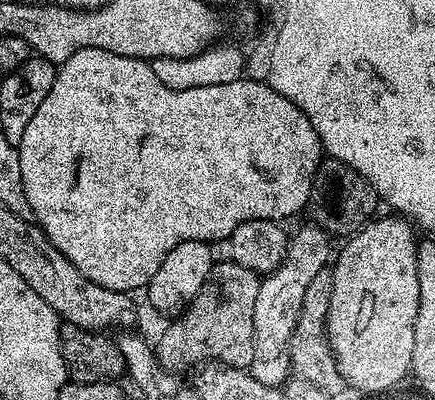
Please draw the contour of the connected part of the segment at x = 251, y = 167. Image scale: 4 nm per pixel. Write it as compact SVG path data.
M82 47L66 61L58 64L53 89L41 101L33 121L25 128L25 137L17 144L21 161L21 181L25 189L25 197L29 201L29 209L34 222L47 240L58 249L69 262L75 266L89 281L101 285L105 289L135 293L135 290L146 288L147 283L161 269L161 261L169 257L169 253L177 245L185 241L201 241L205 244L218 243L220 239L230 239L233 229L245 221L258 219L274 219L284 221L290 215L306 208L311 202L311 190L315 184L315 174L325 158L322 140L310 124L309 117L301 108L287 100L279 92L275 92L262 78L247 79L240 77L237 81L229 81L225 85L209 85L208 87L185 87L176 89L165 85L161 77L157 77L154 66L148 60L125 57L117 53L109 53L100 47Z

